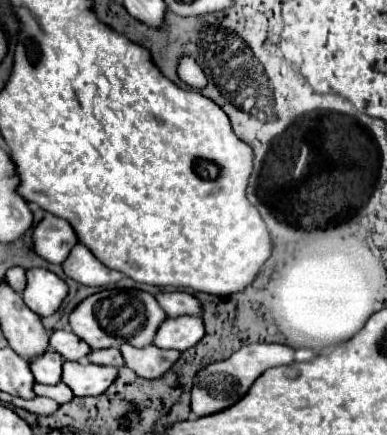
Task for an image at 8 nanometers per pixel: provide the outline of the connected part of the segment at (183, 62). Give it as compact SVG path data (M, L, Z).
M181 55L177 65L177 75L183 83L195 89L203 89L207 85L207 75L201 71L199 63L191 55Z

